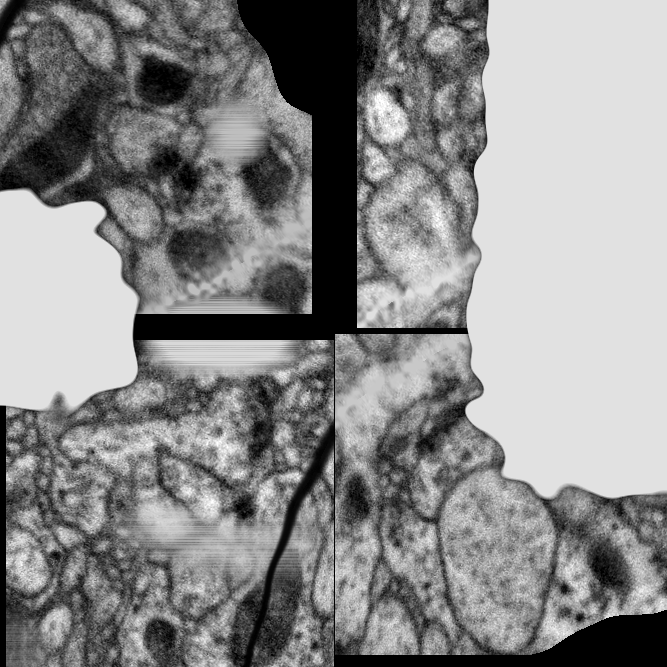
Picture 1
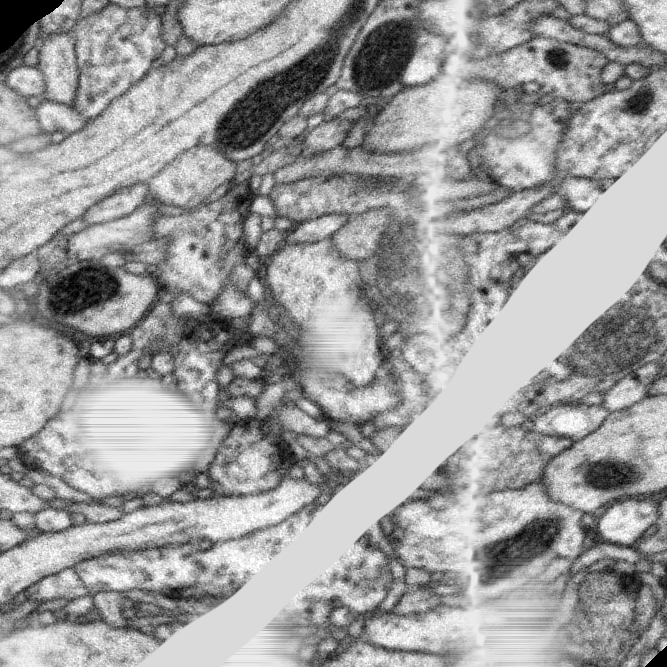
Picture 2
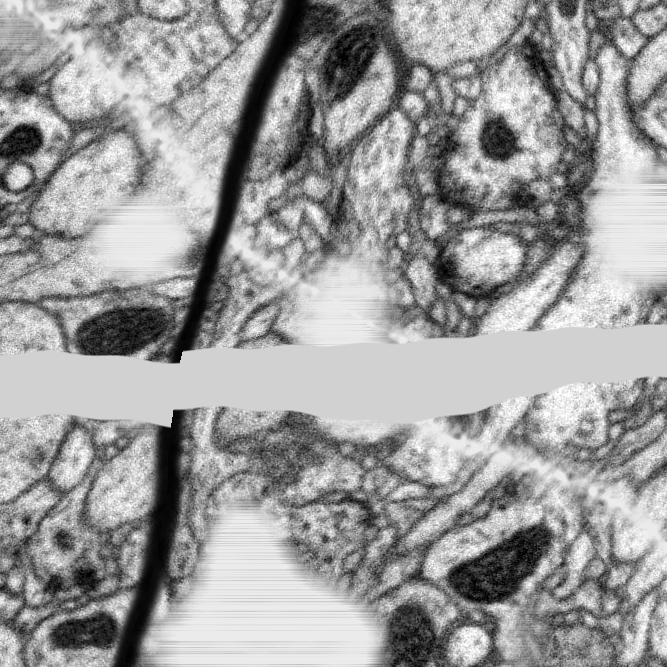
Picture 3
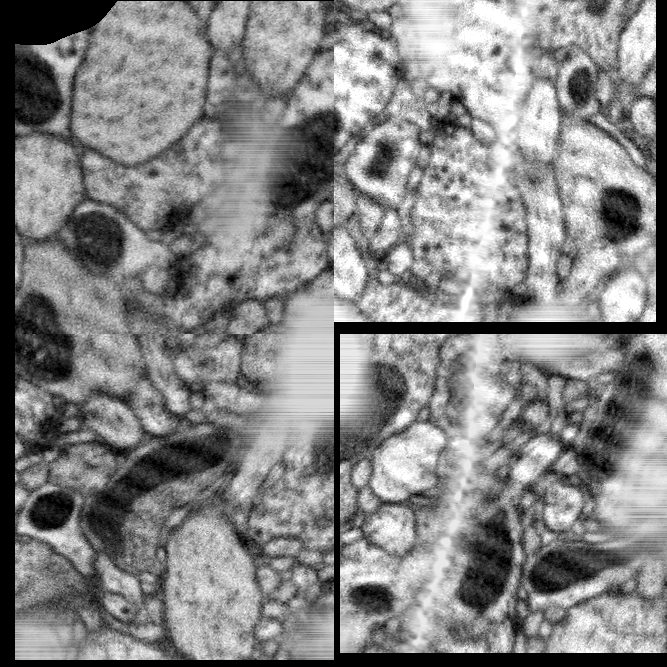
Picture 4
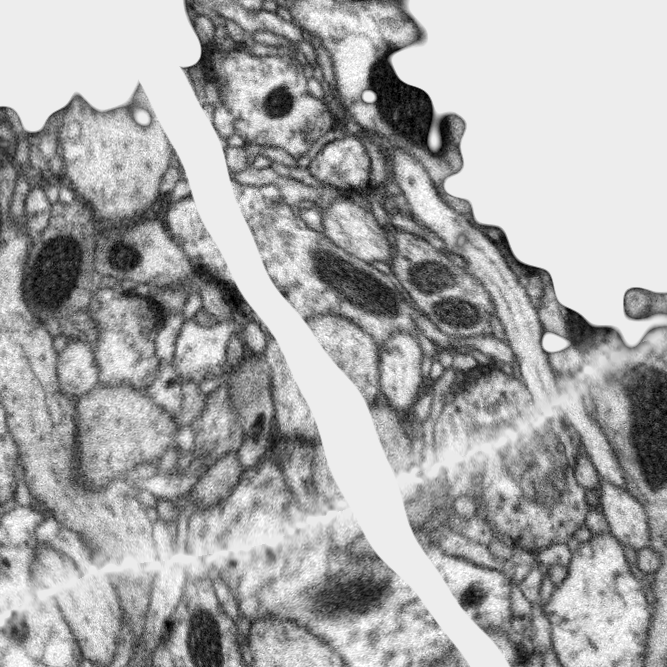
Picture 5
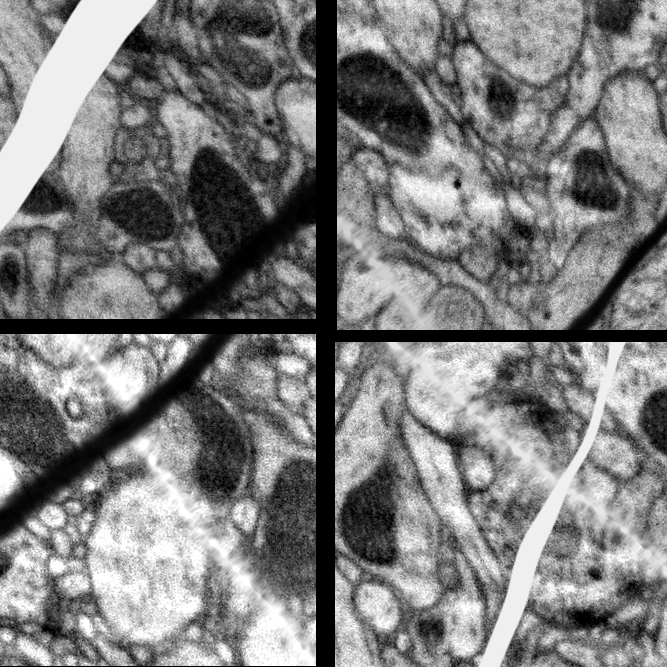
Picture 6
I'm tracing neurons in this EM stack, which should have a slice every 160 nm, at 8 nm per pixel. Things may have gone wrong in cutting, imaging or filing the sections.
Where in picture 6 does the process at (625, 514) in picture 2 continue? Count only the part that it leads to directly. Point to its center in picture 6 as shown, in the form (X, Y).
(379, 609)

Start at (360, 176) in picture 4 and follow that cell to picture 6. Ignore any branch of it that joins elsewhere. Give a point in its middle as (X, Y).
(610, 451)

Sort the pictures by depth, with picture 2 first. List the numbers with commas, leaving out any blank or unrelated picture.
2, 3, 5, 6, 4, 1

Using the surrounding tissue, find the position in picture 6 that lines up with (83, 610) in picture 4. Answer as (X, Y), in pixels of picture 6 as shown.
(272, 551)

